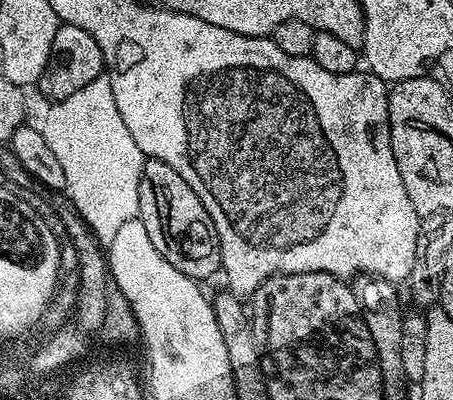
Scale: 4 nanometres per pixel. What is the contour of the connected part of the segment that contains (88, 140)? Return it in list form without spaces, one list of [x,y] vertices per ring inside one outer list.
[[[104,73],[89,81],[85,89],[77,89],[73,97],[65,97],[52,102],[41,123],[41,130],[46,144],[53,149],[58,164],[65,173],[65,194],[72,205],[79,210],[79,216],[91,226],[91,232],[100,244],[109,245],[117,234],[117,229],[125,225],[125,221],[136,218],[139,213],[139,186],[145,156],[137,149],[137,141],[129,134],[125,120],[117,109],[117,101],[113,101],[113,85],[111,76]]]

